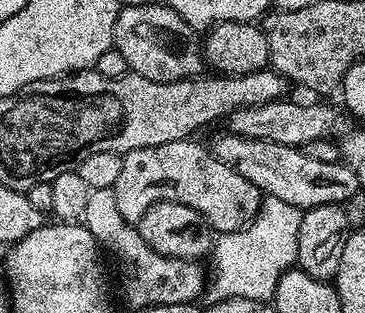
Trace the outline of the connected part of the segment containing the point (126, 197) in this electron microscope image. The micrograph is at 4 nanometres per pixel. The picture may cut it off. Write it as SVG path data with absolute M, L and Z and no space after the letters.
M194 138L178 139L123 155L121 177L117 177L113 190L117 209L127 223L138 224L145 209L161 201L173 201L197 209L197 213L201 213L208 225L219 233L239 231L255 220L261 202L257 185L245 181L241 173L233 173L229 165L221 165L210 149L195 142Z

